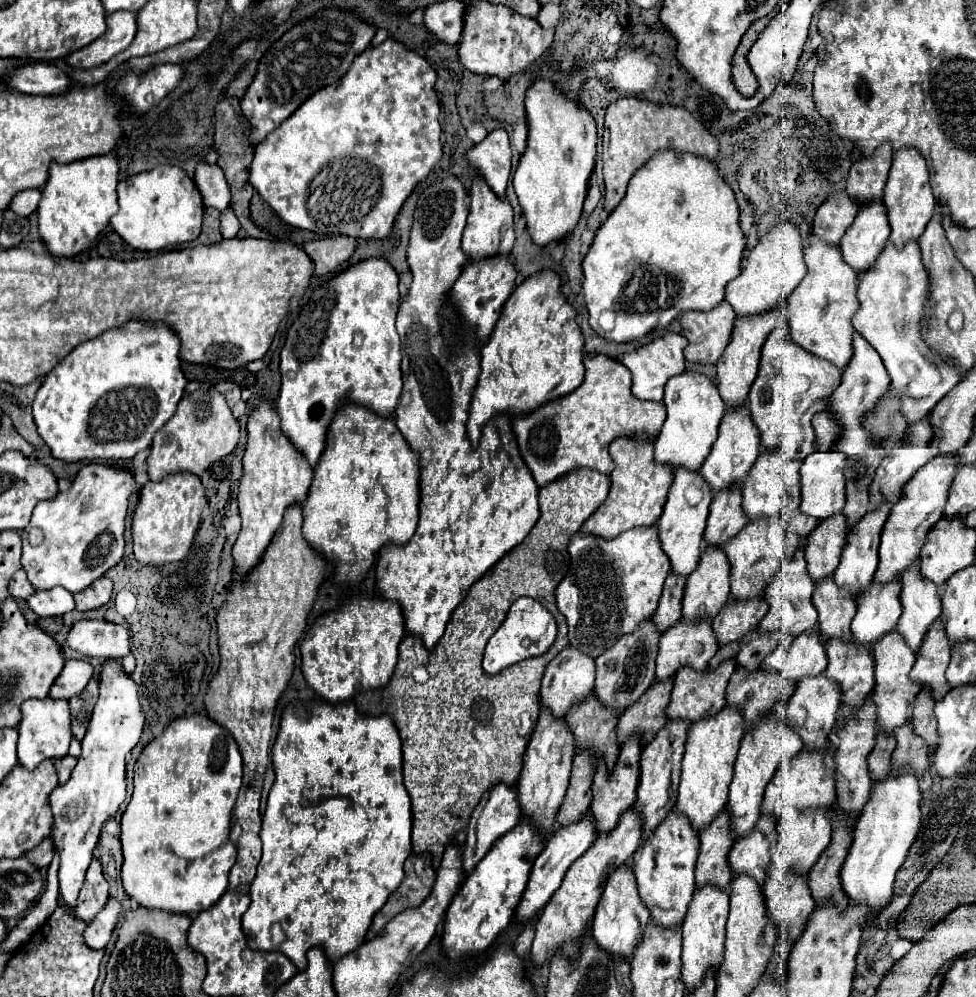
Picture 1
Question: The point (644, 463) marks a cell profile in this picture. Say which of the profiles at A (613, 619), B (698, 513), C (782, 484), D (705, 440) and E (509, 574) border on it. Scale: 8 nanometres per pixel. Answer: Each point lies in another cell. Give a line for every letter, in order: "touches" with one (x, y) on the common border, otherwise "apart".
A: touches (615, 536)
B: touches (667, 497)
C: apart
D: touches (654, 459)
E: touches (598, 505)

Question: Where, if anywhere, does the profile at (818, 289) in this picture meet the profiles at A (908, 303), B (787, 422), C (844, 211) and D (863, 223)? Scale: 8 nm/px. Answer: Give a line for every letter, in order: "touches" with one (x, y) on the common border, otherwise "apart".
A: touches (858, 304)
B: touches (807, 350)
C: touches (824, 241)
D: touches (846, 263)

